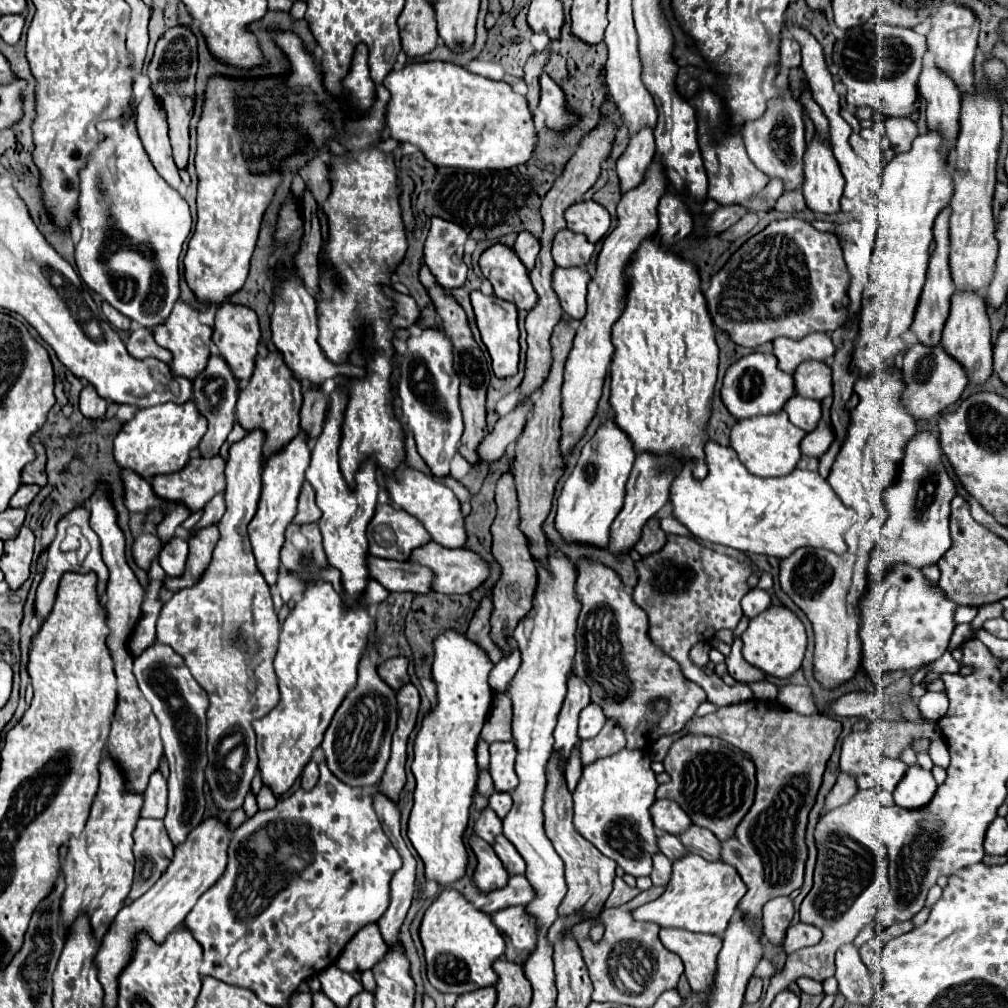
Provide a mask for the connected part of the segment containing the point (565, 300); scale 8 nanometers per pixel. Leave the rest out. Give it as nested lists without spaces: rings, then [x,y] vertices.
[[[557,267],[553,273],[553,287],[559,295],[561,307],[565,315],[573,321],[579,321],[585,315],[585,297],[591,275],[583,269],[561,269]]]

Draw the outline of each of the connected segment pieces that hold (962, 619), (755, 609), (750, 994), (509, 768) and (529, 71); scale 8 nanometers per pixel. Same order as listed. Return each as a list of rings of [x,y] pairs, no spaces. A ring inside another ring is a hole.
[[[959,606],[955,610],[955,621],[957,623],[971,623],[977,615],[977,609],[973,606]]]
[[[755,587],[755,589],[751,589],[751,591],[743,597],[741,605],[743,605],[743,613],[745,613],[749,619],[753,619],[755,615],[759,615],[761,611],[765,611],[765,609],[771,605],[771,597],[769,597],[767,591]]]
[[[751,977],[749,985],[747,985],[745,1001],[747,1001],[747,1003],[755,1003],[755,1001],[761,997],[761,987],[763,987],[763,979],[761,979],[761,977]]]
[[[499,741],[491,743],[491,767],[489,773],[493,777],[495,789],[497,791],[513,791],[519,783],[517,773],[515,773],[515,759],[517,759],[517,749],[513,741]]]
[[[537,55],[531,57],[525,65],[525,83],[527,83],[527,101],[529,101],[529,109],[535,111],[539,105],[539,75],[543,73],[543,65],[545,65],[545,57],[547,55]]]

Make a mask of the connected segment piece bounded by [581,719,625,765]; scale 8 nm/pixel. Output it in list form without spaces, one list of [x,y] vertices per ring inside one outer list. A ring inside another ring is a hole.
[[[607,719],[597,737],[581,743],[581,761],[583,765],[587,765],[593,763],[595,759],[613,755],[623,747],[625,747],[625,733],[621,733],[621,727],[615,721]]]

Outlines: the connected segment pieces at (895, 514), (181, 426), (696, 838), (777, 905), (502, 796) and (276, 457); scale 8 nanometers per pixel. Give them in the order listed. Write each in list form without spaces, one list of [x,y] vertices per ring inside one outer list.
[[[917,423],[919,431],[907,441],[905,457],[901,461],[901,473],[897,481],[883,493],[887,505],[887,523],[883,527],[883,539],[871,553],[869,583],[879,581],[885,571],[899,563],[911,563],[925,567],[937,563],[939,557],[951,547],[949,537],[949,503],[955,497],[955,483],[941,463],[939,435],[929,429],[929,423]]]
[[[193,399],[185,405],[155,405],[149,409],[139,409],[131,421],[123,425],[115,439],[115,461],[123,469],[133,469],[143,477],[153,477],[159,473],[179,471],[191,459],[191,451],[197,449],[201,437],[205,435],[207,421],[197,411]]]
[[[691,825],[683,835],[679,835],[679,839],[691,853],[697,853],[707,861],[721,859],[721,841],[709,829]]]
[[[775,897],[763,907],[763,935],[771,943],[781,943],[785,929],[793,919],[795,907],[791,897]]]
[[[493,793],[489,797],[489,807],[503,819],[511,809],[511,793]]]
[[[297,435],[293,441],[289,441],[279,453],[273,453],[265,459],[263,463],[263,477],[261,477],[261,497],[259,497],[259,507],[255,517],[249,523],[249,541],[253,555],[257,559],[257,567],[263,573],[265,581],[269,585],[275,585],[277,581],[277,569],[279,569],[279,551],[285,541],[285,527],[291,523],[297,511],[297,497],[301,491],[301,485],[305,481],[305,471],[309,467],[309,457],[311,457],[311,445],[305,441],[305,437]]]

